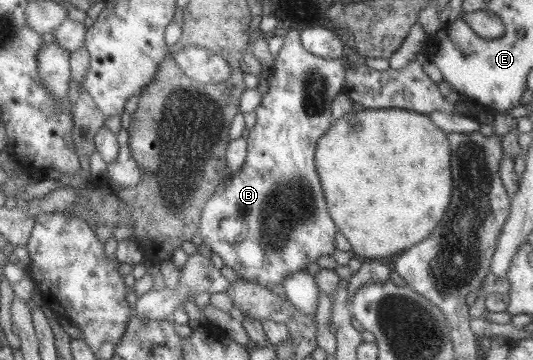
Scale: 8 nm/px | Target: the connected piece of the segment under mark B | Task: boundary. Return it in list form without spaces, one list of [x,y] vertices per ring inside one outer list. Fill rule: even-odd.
[[[288,31],[286,34],[283,34],[284,40],[281,46],[281,49],[277,52],[277,55],[274,57],[272,68],[270,69],[268,75],[268,87],[262,90],[262,95],[260,97],[260,102],[254,109],[255,112],[255,124],[247,133],[246,138],[246,156],[241,169],[230,176],[229,185],[224,184],[223,182],[219,184],[213,195],[207,200],[205,206],[201,209],[201,214],[199,214],[200,221],[198,226],[197,234],[200,236],[202,244],[206,246],[211,253],[217,254],[221,258],[222,263],[233,269],[235,274],[241,278],[241,280],[254,282],[256,285],[267,288],[267,285],[271,284],[281,284],[283,278],[297,272],[302,271],[307,268],[307,263],[317,262],[321,256],[331,256],[333,250],[336,249],[334,244],[335,234],[338,232],[327,209],[325,209],[325,201],[323,201],[322,187],[320,184],[320,179],[318,178],[316,167],[314,164],[314,151],[316,146],[316,141],[329,129],[329,126],[333,123],[335,117],[332,111],[332,102],[335,100],[335,97],[341,93],[342,89],[346,85],[345,83],[345,74],[348,69],[347,65],[343,63],[341,58],[331,59],[331,58],[322,58],[312,53],[309,53],[307,50],[303,49],[301,45],[299,31]],[[221,219],[239,219],[245,223],[245,235],[242,237],[241,241],[230,245],[225,243],[223,238],[219,236],[219,221]]]

